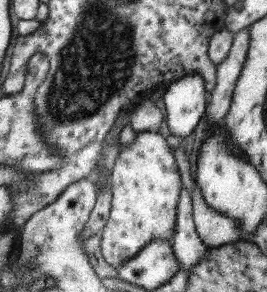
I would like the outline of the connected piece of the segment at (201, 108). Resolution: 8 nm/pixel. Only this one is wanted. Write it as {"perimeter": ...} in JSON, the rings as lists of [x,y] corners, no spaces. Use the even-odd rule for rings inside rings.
{"perimeter":[[[190,73],[168,85],[159,96],[166,110],[166,125],[174,137],[190,135],[206,111],[204,81]]]}

